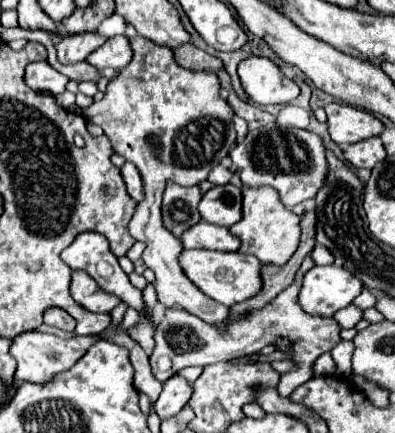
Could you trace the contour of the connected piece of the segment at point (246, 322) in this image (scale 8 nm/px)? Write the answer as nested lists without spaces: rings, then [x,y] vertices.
[[[306,256],[300,270],[296,272],[294,282],[286,290],[282,290],[262,310],[254,310],[248,316],[242,316],[240,320],[236,320],[234,324],[228,324],[226,334],[220,334],[212,324],[206,324],[204,320],[192,316],[190,312],[166,310],[164,320],[156,326],[156,332],[154,332],[156,348],[154,348],[154,354],[150,356],[154,376],[160,382],[166,382],[172,374],[176,374],[178,370],[186,366],[208,366],[214,362],[226,362],[226,360],[234,360],[240,356],[256,354],[266,344],[276,344],[282,352],[292,352],[294,362],[298,364],[298,368],[286,374],[286,378],[282,376],[282,382],[276,388],[280,396],[290,396],[300,384],[312,378],[312,362],[320,354],[332,350],[342,340],[340,326],[336,324],[334,318],[310,316],[298,304],[298,292],[302,286],[302,278],[312,266],[314,266],[312,258]]]

